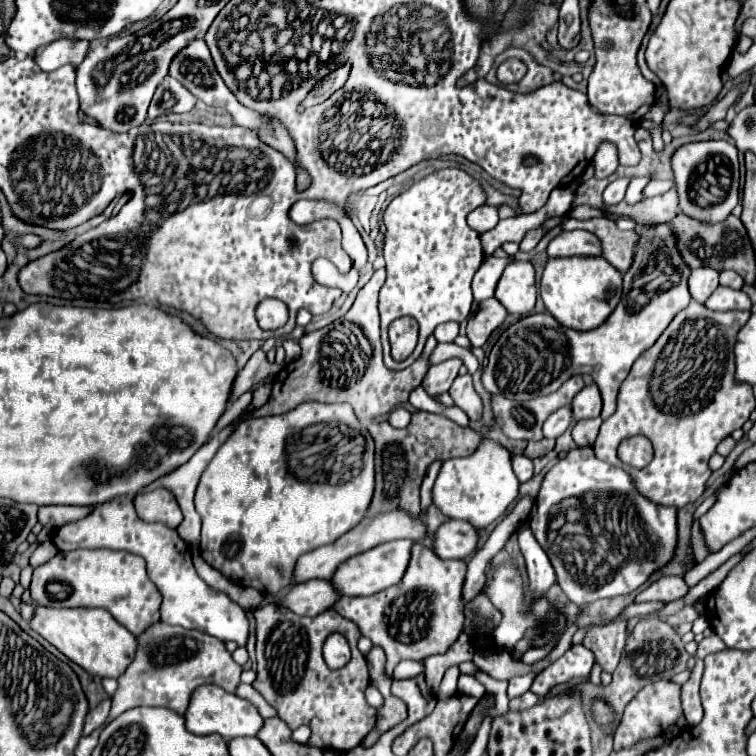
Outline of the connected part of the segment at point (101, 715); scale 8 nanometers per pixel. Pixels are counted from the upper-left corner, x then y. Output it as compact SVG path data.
M105 700L105 702L101 702L97 708L89 710L89 714L87 714L87 718L85 718L83 736L89 736L93 730L101 728L101 726L107 722L107 718L109 718L109 708L111 708L111 700Z

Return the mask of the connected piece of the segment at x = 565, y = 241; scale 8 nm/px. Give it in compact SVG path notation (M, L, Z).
M585 230L561 232L549 242L547 254L551 258L569 258L569 256L601 256L601 244L597 236Z

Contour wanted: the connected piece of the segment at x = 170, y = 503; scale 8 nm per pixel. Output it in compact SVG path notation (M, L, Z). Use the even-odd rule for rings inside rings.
M157 488L153 492L139 494L135 498L135 510L141 520L147 522L163 522L169 528L177 528L183 520L177 498L167 488Z

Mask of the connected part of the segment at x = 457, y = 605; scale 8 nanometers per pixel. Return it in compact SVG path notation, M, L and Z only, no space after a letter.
M415 542L413 550L411 550L409 568L397 586L377 592L373 596L363 596L363 598L361 596L343 596L341 600L337 600L333 610L337 610L341 616L353 620L359 626L363 636L367 636L375 646L381 646L385 650L385 654L387 654L385 670L391 676L393 668L401 660L425 660L431 654L441 654L459 638L459 634L463 630L461 586L465 580L465 570L467 570L465 560L441 560L431 548Z

